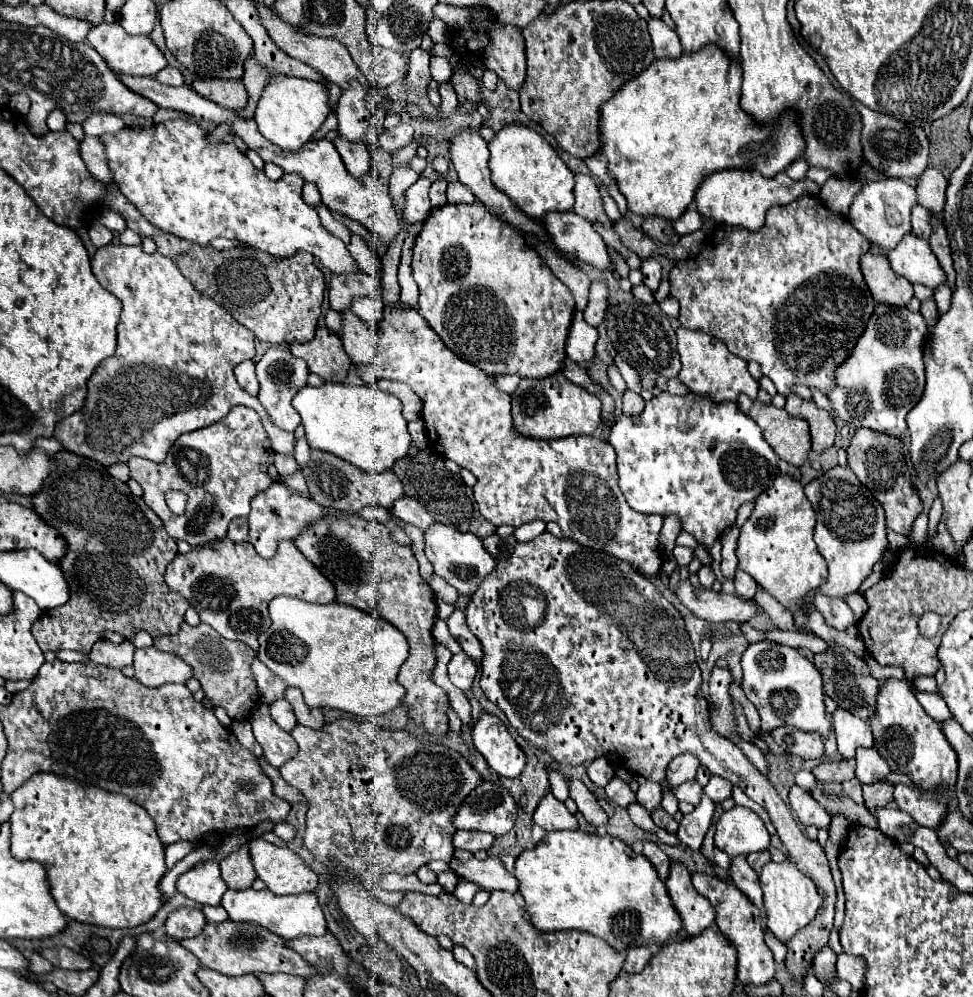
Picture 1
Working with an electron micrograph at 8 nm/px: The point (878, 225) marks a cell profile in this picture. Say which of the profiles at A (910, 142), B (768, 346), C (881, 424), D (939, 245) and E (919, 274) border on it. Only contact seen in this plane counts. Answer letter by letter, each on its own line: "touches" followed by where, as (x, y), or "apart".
A: touches (894, 177)
B: touches (857, 230)
C: apart
D: apart
E: touches (898, 241)

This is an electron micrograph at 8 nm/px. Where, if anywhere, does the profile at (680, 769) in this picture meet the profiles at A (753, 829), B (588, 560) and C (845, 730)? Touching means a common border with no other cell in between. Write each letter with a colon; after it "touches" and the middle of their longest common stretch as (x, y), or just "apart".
A: apart
B: touches (679, 754)
C: apart

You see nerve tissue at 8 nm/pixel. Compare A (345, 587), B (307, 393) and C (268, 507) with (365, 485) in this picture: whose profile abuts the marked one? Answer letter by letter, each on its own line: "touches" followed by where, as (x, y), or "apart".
A: touches (349, 514)
B: touches (348, 461)
C: touches (323, 506)

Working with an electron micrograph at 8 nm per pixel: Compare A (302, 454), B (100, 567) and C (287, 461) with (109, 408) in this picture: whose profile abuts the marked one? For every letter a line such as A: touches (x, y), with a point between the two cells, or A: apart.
A: touches (292, 446)
B: touches (84, 457)
C: touches (282, 453)

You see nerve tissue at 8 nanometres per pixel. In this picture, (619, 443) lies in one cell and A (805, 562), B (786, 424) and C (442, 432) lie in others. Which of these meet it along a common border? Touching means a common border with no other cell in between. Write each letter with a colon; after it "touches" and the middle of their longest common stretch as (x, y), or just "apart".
A: touches (767, 487)
B: touches (759, 427)
C: touches (621, 490)

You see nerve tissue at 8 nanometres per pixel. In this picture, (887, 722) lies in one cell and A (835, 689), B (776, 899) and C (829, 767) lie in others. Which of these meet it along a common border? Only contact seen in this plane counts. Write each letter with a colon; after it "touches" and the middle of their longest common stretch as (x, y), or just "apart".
A: touches (875, 701)
B: apart
C: apart

